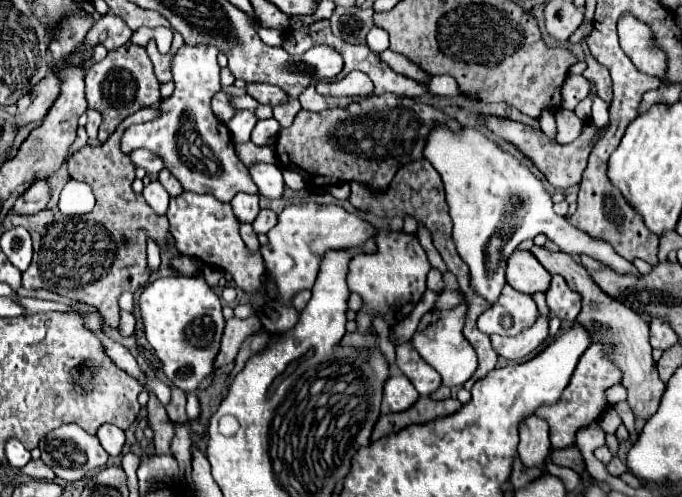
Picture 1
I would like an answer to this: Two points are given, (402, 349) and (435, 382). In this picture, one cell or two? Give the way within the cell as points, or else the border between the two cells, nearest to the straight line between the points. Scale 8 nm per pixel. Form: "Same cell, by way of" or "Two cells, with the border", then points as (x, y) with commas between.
Same cell, by way of (405, 368), (437, 378)

